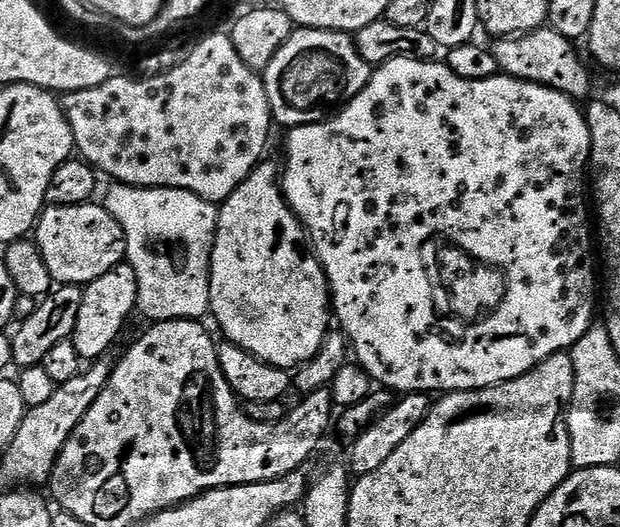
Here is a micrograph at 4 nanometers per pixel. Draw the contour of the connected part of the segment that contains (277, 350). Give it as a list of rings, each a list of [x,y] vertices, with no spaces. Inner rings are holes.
[[[262,162],[253,169],[248,177],[240,186],[232,192],[219,205],[217,213],[217,231],[213,234],[213,243],[209,253],[209,312],[211,316],[217,319],[217,324],[221,327],[221,332],[228,343],[239,346],[243,350],[247,350],[255,358],[259,358],[263,362],[267,362],[276,368],[284,368],[286,370],[296,370],[310,360],[315,353],[321,348],[321,343],[325,337],[325,333],[331,327],[331,301],[329,298],[329,283],[325,277],[325,272],[321,268],[316,255],[307,247],[307,233],[305,225],[301,223],[301,219],[293,213],[289,203],[285,200],[285,193],[281,190],[281,182],[279,179],[279,168],[268,162]]]

